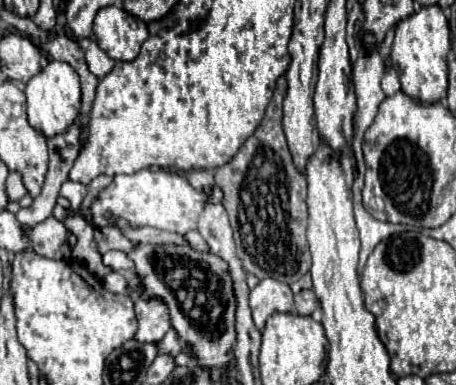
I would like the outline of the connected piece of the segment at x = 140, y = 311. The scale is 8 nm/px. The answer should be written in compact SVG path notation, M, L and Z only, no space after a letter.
M131 293L131 295L133 295L133 301L135 301L135 313L137 313L137 321L139 321L135 341L139 341L139 343L159 343L165 337L165 333L171 329L167 305L161 303L159 299L143 301L139 297L139 293Z

